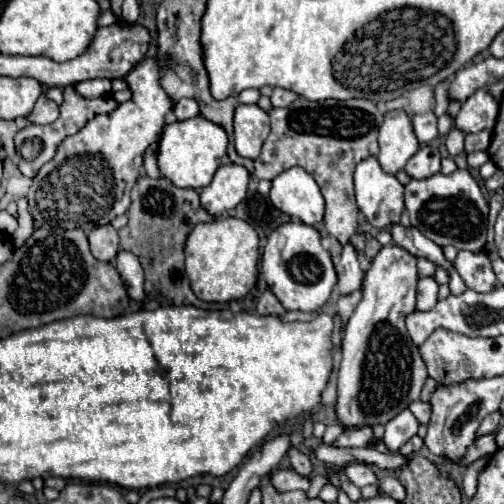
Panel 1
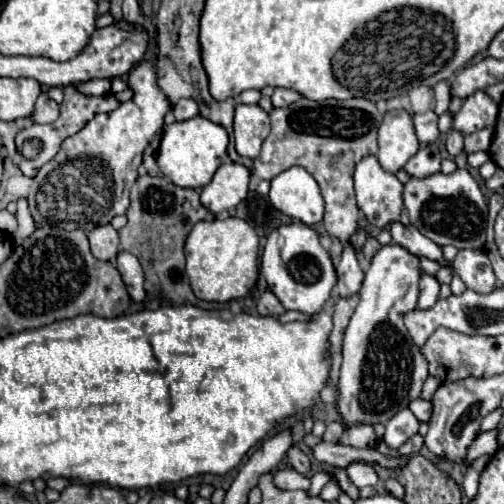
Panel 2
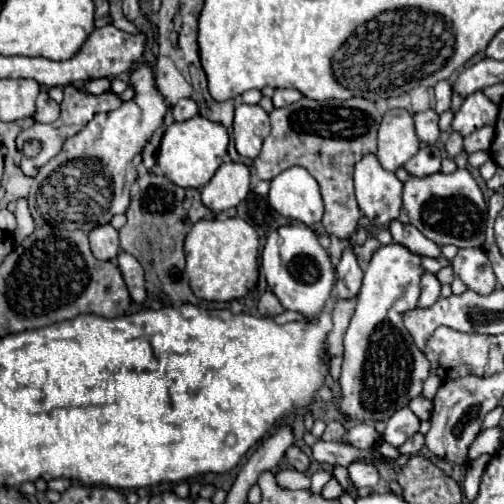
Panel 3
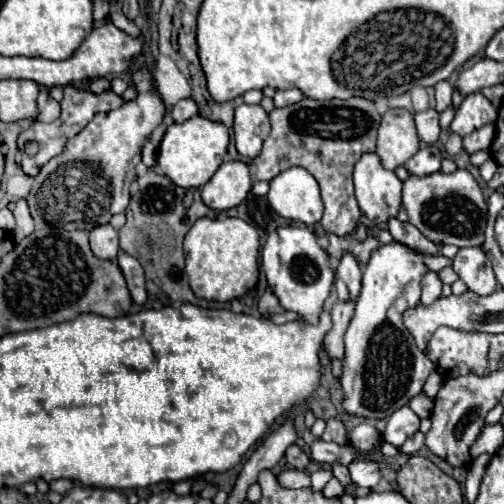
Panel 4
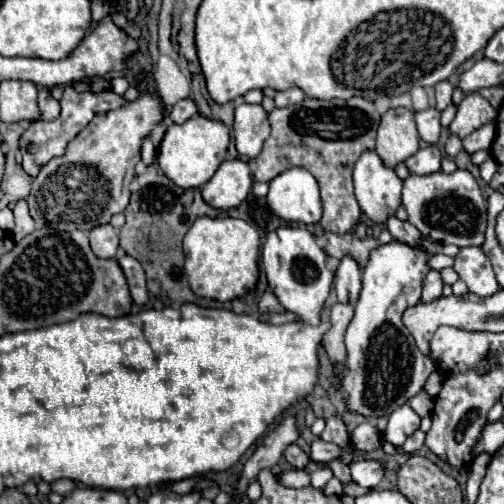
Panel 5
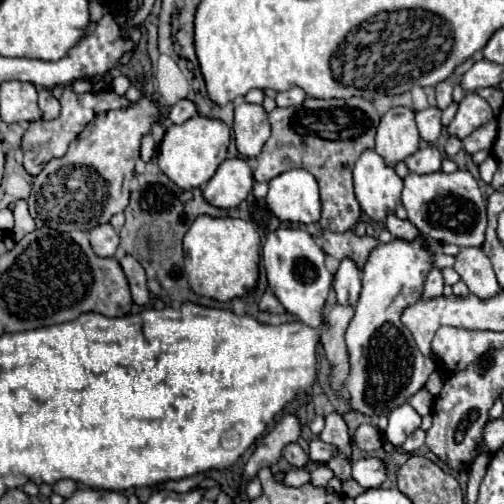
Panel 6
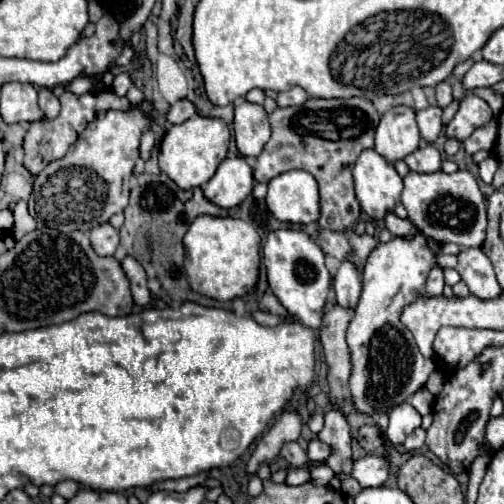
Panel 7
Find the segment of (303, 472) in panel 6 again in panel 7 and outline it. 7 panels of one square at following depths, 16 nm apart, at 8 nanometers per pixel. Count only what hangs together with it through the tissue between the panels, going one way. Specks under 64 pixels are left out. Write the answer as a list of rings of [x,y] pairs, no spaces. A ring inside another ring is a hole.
[[[306,466],[304,468],[290,468],[288,474],[286,474],[284,484],[288,484],[288,486],[300,486],[300,484],[306,484],[308,480],[310,480],[310,472],[308,472]]]

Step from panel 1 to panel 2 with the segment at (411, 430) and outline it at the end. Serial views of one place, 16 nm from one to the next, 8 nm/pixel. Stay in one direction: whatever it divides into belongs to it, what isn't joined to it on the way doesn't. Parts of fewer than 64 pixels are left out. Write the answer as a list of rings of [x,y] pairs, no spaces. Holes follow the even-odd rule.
[[[404,408],[404,412],[398,412],[388,424],[386,424],[386,432],[384,432],[384,442],[392,448],[398,450],[408,438],[412,438],[418,432],[420,422],[416,420],[416,416]]]

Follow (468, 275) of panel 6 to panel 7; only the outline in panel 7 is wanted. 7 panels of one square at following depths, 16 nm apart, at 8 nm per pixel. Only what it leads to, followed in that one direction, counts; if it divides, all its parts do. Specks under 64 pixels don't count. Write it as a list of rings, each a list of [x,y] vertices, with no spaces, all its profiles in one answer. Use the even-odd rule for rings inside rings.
[[[464,248],[458,254],[456,272],[462,276],[470,292],[482,300],[496,298],[502,294],[502,288],[494,276],[492,264],[480,248]]]

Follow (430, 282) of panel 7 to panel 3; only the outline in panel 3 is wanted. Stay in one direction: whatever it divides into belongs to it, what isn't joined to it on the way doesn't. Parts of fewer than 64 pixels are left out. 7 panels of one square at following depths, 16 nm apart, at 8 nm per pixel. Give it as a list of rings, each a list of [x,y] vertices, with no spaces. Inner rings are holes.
[[[424,274],[420,280],[420,300],[418,306],[420,308],[430,308],[436,298],[440,296],[440,282],[434,274]]]

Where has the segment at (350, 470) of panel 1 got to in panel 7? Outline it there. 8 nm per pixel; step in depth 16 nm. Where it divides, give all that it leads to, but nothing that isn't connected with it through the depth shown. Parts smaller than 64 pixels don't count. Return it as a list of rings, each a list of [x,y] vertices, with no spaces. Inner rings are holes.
[[[364,456],[354,462],[352,476],[362,488],[382,486],[388,480],[388,460],[380,456]]]

